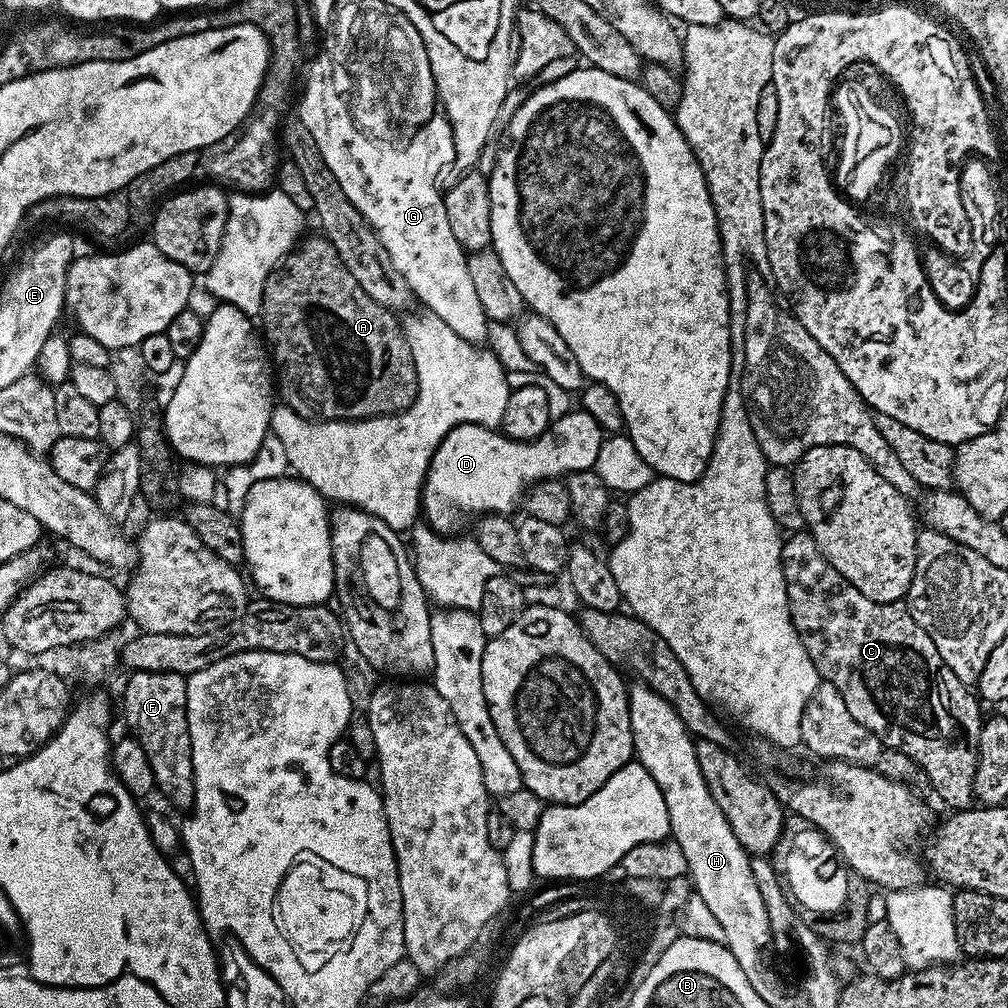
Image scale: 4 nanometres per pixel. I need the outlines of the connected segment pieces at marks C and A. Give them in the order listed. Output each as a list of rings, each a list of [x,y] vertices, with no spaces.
[[[807,530],[791,533],[784,540],[782,574],[794,630],[806,654],[810,654],[810,662],[814,662],[821,681],[838,689],[838,694],[842,694],[846,707],[850,709],[850,715],[862,722],[866,730],[873,732],[885,748],[910,754],[910,758],[926,770],[931,791],[936,791],[941,802],[949,804],[949,809],[969,807],[974,800],[972,787],[980,757],[978,742],[982,704],[970,691],[969,685],[964,684],[958,674],[946,666],[946,662],[942,662],[938,646],[934,646],[930,634],[914,622],[907,603],[883,604],[866,598],[862,590],[855,588],[850,581],[842,578],[842,574],[838,574],[838,570],[834,570],[834,566],[830,566],[818,542]]]
[[[322,234],[315,235],[305,235],[291,252],[287,252],[281,258],[276,269],[266,278],[266,286],[262,290],[258,320],[262,325],[262,336],[266,341],[271,363],[274,365],[274,380],[278,385],[279,399],[281,396],[284,399],[281,401],[287,407],[294,409],[298,415],[309,417],[315,421],[360,421],[375,416],[394,415],[408,410],[408,407],[415,402],[416,395],[420,392],[420,383],[418,382],[418,370],[414,366],[414,354],[410,350],[407,338],[404,336],[401,321],[399,319],[395,320],[392,317],[395,315],[389,309],[383,308],[378,302],[374,302],[374,298],[370,298],[370,294],[366,294],[366,290],[362,290],[362,286],[358,286],[354,274],[350,274],[350,270],[346,270],[342,258],[338,258],[332,243]]]

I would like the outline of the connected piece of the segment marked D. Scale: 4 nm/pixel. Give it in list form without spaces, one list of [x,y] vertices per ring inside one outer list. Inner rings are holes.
[[[569,410],[564,416],[555,417],[548,425],[548,431],[533,441],[511,440],[503,431],[488,428],[485,424],[460,424],[452,428],[429,462],[422,497],[422,512],[424,516],[428,515],[426,523],[436,532],[452,534],[467,516],[476,518],[481,514],[512,514],[528,489],[538,481],[567,478],[573,472],[595,469],[605,439],[606,429],[583,410]]]

